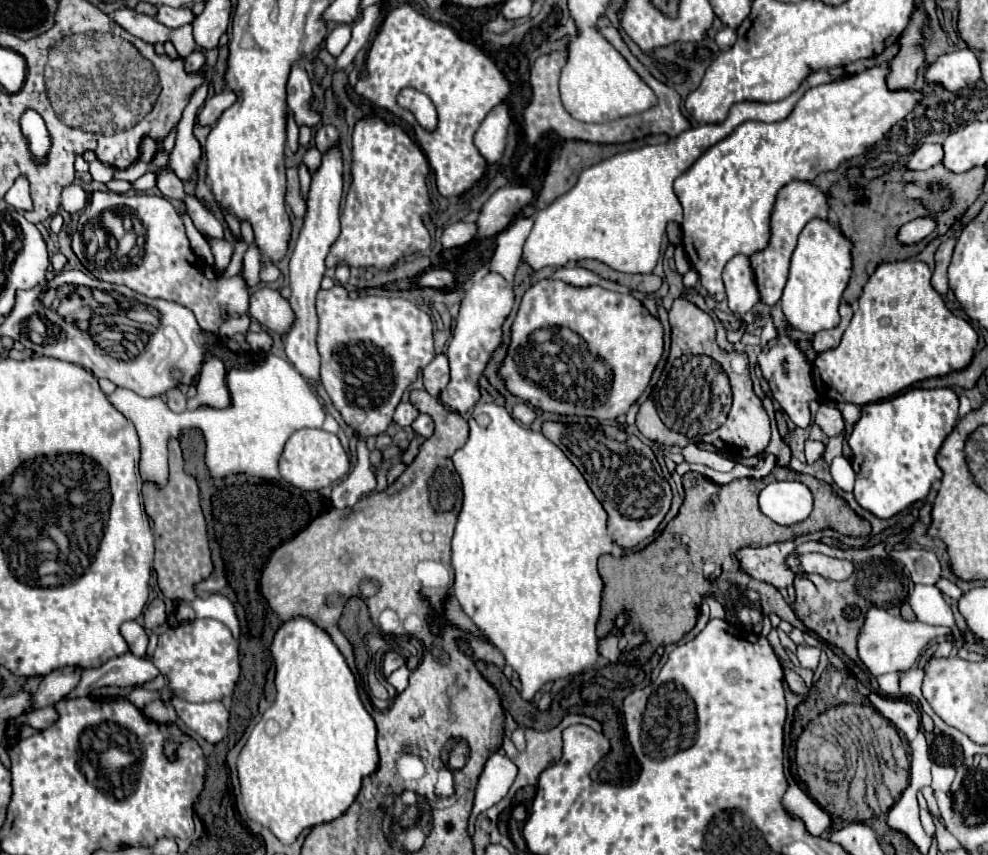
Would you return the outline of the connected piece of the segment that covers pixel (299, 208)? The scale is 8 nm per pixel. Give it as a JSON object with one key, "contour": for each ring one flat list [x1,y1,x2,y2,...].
{"contour":[[287,167,287,197,285,201,289,203,291,211,295,217,303,217,305,215,305,199,301,195,301,185,299,185,299,175,295,167]]}

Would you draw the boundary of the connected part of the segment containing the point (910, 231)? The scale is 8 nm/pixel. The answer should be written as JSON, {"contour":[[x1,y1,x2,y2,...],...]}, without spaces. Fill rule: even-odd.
{"contour":[[920,217,910,221,901,227,899,241,901,243,917,243,923,237,927,237,936,228,936,221,933,217]]}

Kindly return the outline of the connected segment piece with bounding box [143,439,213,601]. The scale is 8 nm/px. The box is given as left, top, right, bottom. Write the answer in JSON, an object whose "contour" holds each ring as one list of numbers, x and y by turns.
{"contour":[[179,441,169,443,169,483,163,489,157,489,155,485,143,485,143,499,145,499,145,511,153,519,153,533,155,533,155,571,159,589,165,597,173,601,193,601,195,599,195,583,207,579,213,571,211,565,211,553,207,543,207,531,205,531,205,519,199,505,199,489,193,475,187,475,183,469,183,455]]}

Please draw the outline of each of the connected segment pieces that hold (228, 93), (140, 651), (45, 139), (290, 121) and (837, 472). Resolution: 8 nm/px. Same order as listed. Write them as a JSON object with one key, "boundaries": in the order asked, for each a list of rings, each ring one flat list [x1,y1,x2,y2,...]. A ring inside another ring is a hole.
{"boundaries":[[[223,89,223,91,215,93,213,97,207,99,203,111,199,113,199,123,213,125,235,101,237,101,237,97,235,97,233,89]],[[125,621,121,625,121,635,127,641,131,653,135,653,137,657,143,657,145,655,145,649,147,649,147,633,145,633,145,629,139,623]],[[25,109,19,119,21,133,29,145,29,153,37,163,47,163,47,155,51,149,51,137,43,117,35,109]],[[289,111,289,113,287,113,287,143,289,143,291,151,297,151,297,147,299,147,297,135,299,135,299,127,297,127,295,119,293,119,293,113]],[[843,455,841,457,835,457,831,461,831,477,837,483,837,487,841,487,843,491,853,491,855,473,851,469,851,463]]]}

